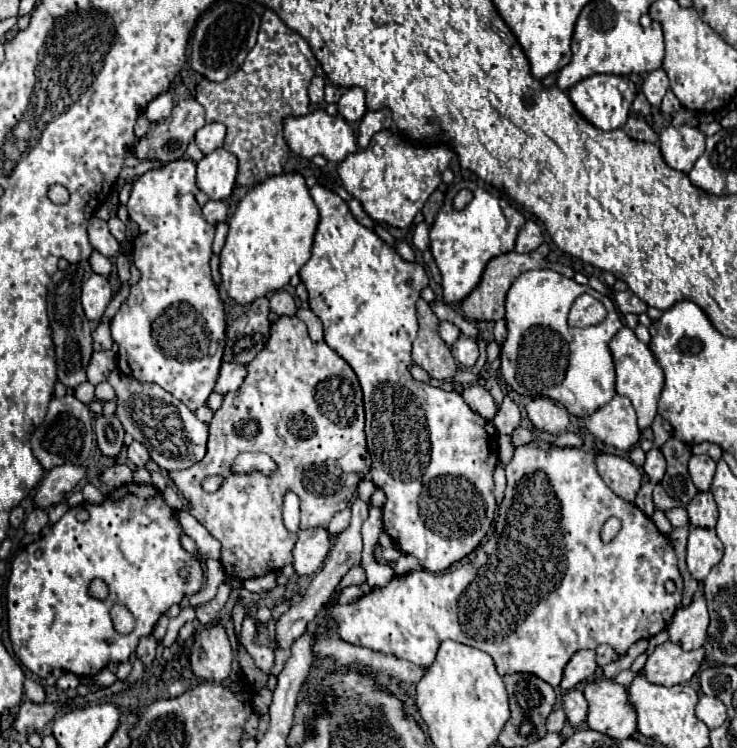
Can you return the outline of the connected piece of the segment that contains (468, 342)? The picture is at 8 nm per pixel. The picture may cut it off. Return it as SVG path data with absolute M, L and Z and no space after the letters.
M459 337L453 345L451 345L453 357L457 359L457 363L461 367L473 367L475 361L479 359L479 347L477 341L471 337Z

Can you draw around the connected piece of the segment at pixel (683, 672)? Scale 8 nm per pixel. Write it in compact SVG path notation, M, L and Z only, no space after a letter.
M663 643L655 647L655 651L647 657L641 675L649 679L649 683L673 687L679 683L687 683L701 667L705 659L705 649L683 651L677 643Z

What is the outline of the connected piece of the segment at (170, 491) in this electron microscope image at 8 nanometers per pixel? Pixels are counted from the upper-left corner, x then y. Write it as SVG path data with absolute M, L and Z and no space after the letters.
M167 486L163 491L163 496L170 507L175 508L176 510L184 508L183 501L179 498L175 488Z

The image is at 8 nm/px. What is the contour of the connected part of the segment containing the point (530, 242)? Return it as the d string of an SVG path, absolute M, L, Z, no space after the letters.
M527 221L523 225L523 229L519 231L517 243L515 243L515 251L517 253L531 253L535 251L539 245L543 243L543 233L541 227L535 221Z

